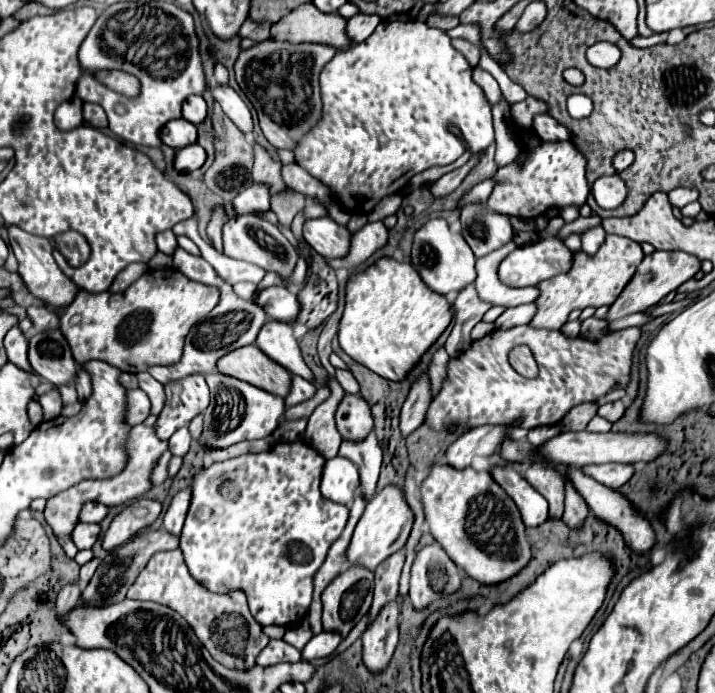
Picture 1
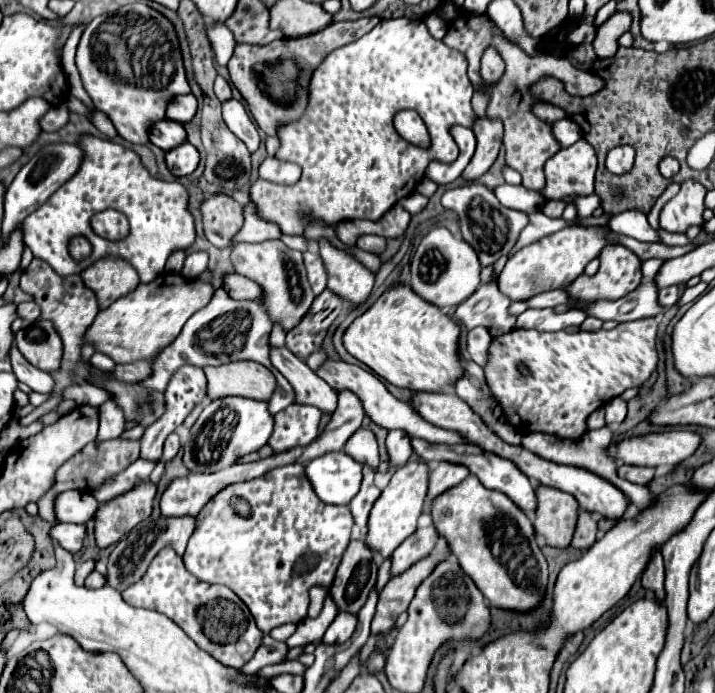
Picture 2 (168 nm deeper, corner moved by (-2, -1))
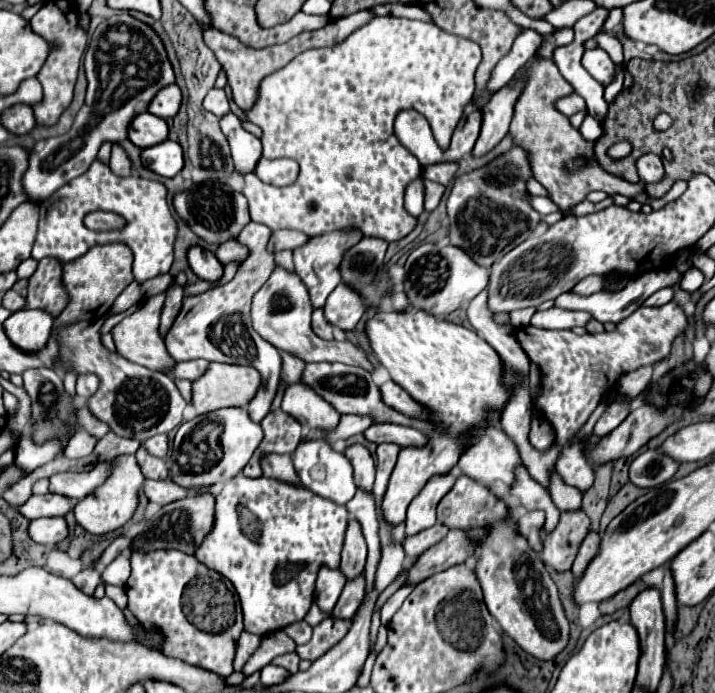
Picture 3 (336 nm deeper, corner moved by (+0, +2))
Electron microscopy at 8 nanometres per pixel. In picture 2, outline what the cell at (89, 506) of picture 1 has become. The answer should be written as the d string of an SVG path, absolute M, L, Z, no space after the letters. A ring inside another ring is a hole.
M64 491L56 497L54 517L58 523L86 523L94 517L98 501L88 491Z

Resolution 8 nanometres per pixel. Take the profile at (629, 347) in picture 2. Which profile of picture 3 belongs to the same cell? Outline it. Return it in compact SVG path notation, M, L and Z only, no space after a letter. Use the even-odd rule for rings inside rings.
M668 302L658 308L638 308L630 318L624 318L620 324L616 324L614 332L578 336L570 330L538 330L534 326L516 330L520 348L542 372L534 406L556 430L556 446L560 450L556 470L566 484L586 490L594 480L592 468L586 464L582 454L582 442L576 434L596 406L604 400L604 396L614 392L616 382L624 374L664 360L670 354L672 340L676 334L684 332L686 326L688 318L682 308L676 302Z

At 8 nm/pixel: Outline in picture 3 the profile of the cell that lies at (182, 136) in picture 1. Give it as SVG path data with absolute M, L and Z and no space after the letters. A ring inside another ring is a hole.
M146 112L146 114L140 114L138 118L134 118L134 122L130 124L130 132L128 132L128 138L140 146L140 148L148 148L148 146L156 146L158 142L164 142L168 138L168 124L166 120Z

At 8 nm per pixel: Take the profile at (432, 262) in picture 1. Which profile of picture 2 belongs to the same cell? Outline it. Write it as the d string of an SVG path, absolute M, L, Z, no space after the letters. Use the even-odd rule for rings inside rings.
M446 227L432 229L418 245L410 263L410 287L436 307L456 307L466 301L480 285L480 261L476 251L464 241L456 239Z

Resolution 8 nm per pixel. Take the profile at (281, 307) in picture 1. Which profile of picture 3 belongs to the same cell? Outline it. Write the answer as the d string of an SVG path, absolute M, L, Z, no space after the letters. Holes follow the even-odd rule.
M200 246L188 250L188 262L200 280L216 282L224 276L224 266L220 264L220 260L210 250L204 250Z

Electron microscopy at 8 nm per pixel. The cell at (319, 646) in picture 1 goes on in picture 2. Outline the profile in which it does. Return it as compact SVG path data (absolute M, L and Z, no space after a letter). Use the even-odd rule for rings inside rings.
M338 613L336 619L332 621L332 625L328 627L328 631L324 633L324 639L322 643L344 643L346 639L350 639L352 631L356 629L356 621L358 621L358 615L344 615L344 613Z

